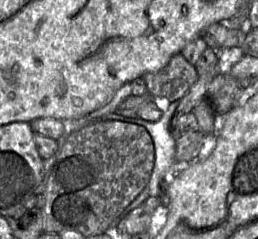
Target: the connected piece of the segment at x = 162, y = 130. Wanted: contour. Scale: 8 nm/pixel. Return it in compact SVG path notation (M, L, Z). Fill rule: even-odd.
M178 101L166 104L166 109L159 120L145 121L141 118L130 118L116 113L106 114L96 119L116 120L144 127L152 138L154 145L154 166L145 188L125 208L124 214L132 211L149 196L160 196L168 187L168 179L172 176L175 162L175 138L172 133L171 120L177 109Z

